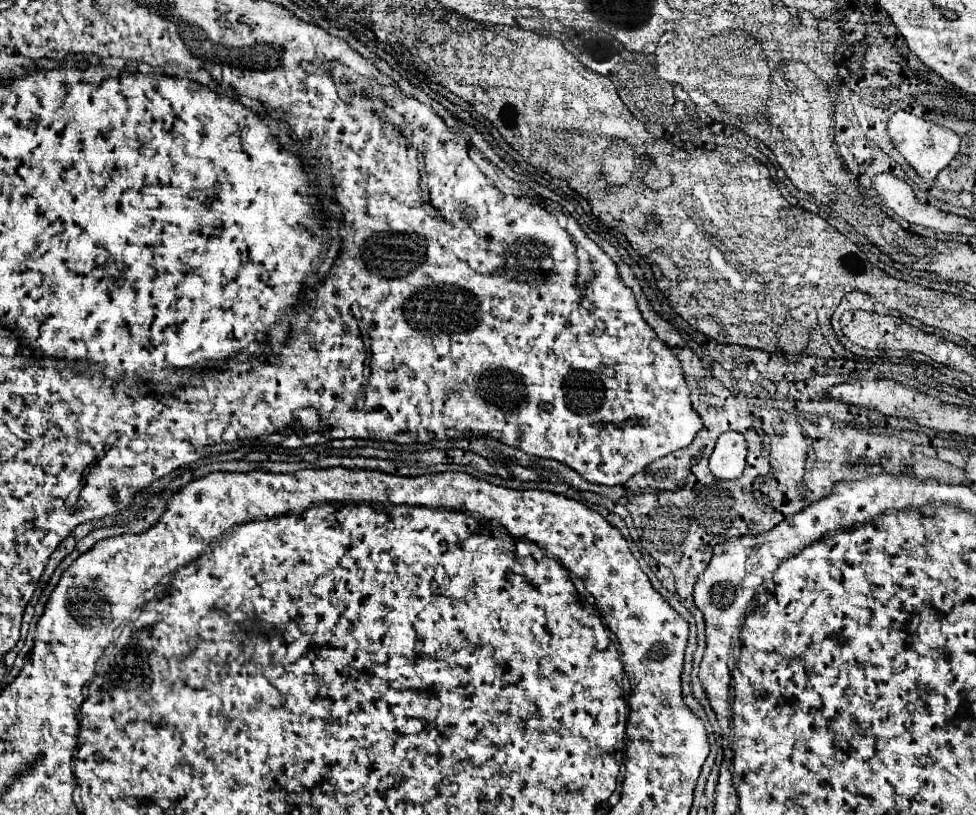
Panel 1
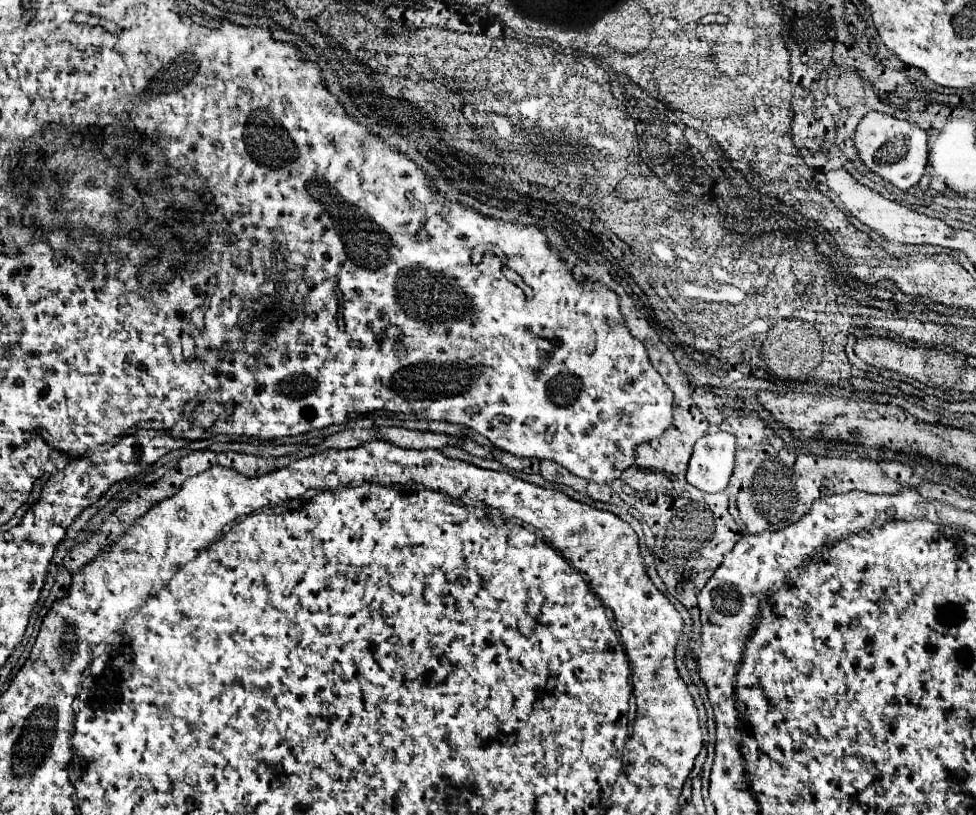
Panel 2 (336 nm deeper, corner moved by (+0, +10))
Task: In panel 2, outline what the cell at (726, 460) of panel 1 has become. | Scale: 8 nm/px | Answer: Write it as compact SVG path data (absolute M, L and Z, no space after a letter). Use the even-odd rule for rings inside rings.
M721 429L707 431L693 449L687 481L707 493L717 493L727 487L735 467L737 439Z

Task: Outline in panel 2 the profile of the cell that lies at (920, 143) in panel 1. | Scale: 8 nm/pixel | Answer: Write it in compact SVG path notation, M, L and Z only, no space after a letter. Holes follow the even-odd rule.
M877 111L865 115L855 133L855 147L859 151L859 159L873 173L879 173L883 179L891 181L901 191L907 191L909 187L921 181L927 169L927 155L929 155L927 143L929 143L929 135L919 125Z

